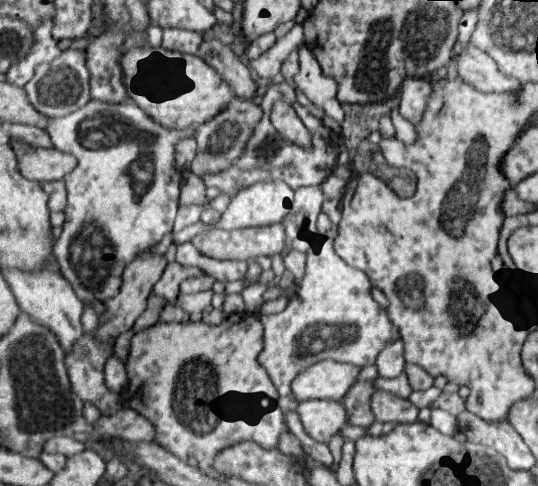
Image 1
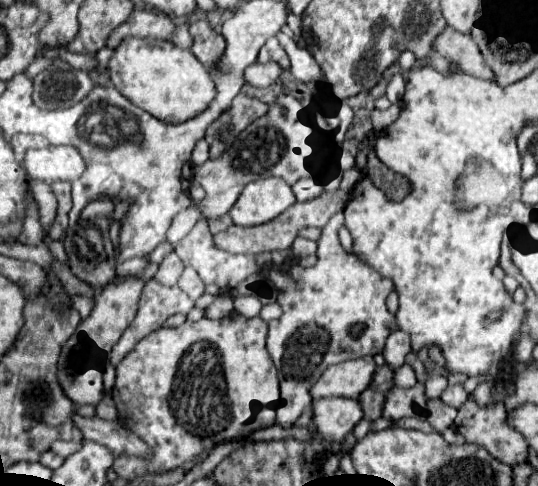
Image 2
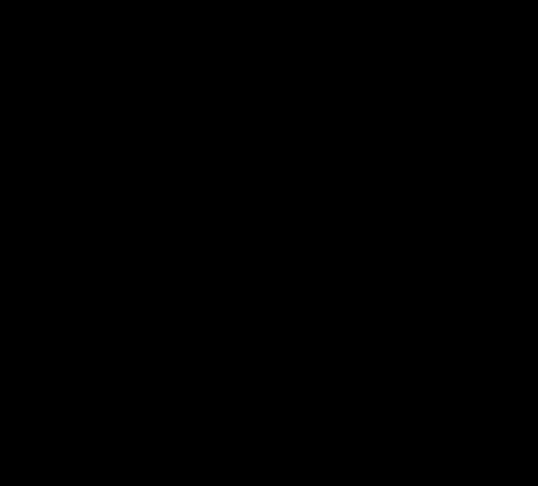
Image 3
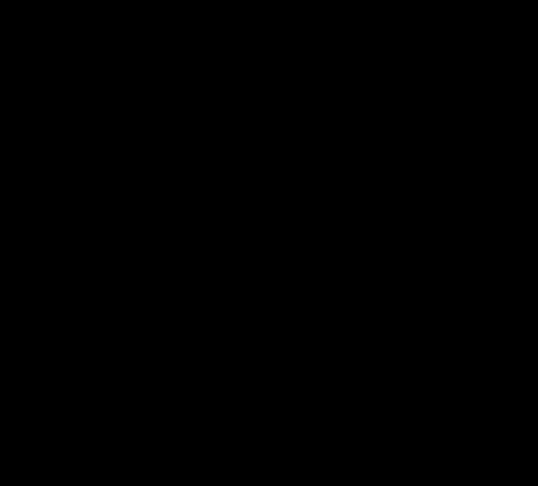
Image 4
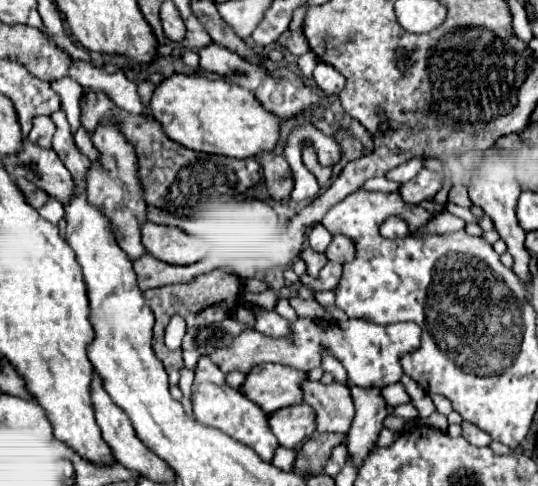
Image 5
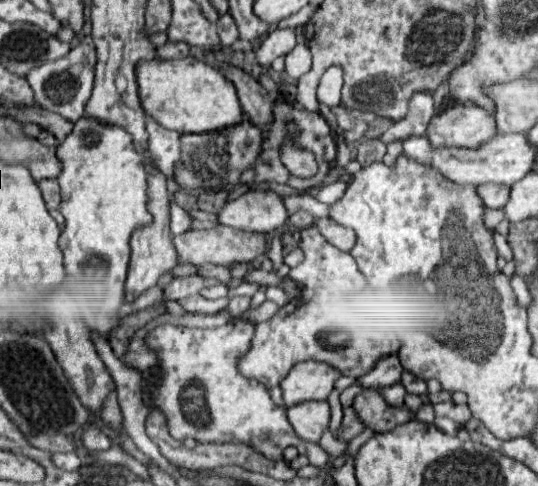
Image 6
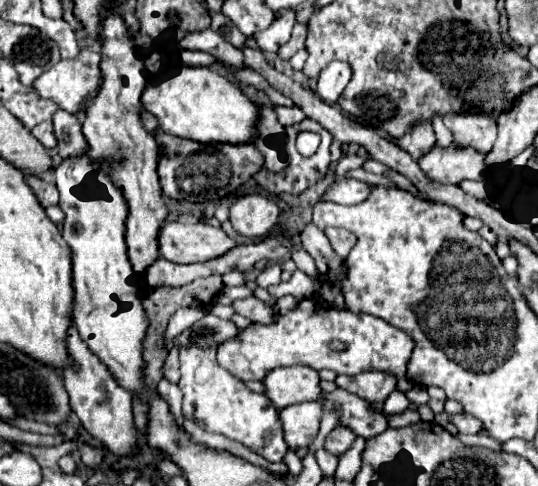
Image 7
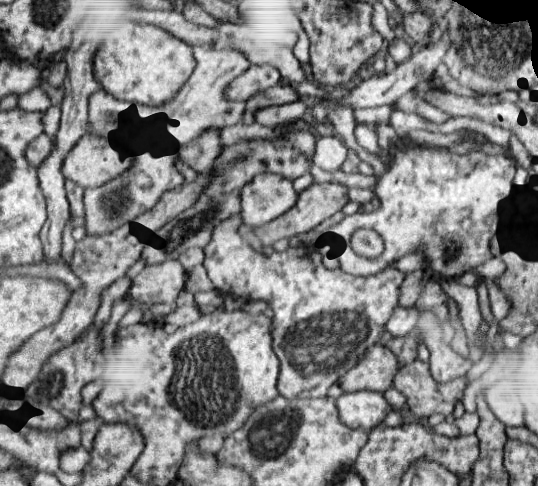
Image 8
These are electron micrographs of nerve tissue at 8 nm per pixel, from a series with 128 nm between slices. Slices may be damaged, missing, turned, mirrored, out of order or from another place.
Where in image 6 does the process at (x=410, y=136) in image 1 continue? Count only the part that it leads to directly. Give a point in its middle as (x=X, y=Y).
(x=508, y=158)

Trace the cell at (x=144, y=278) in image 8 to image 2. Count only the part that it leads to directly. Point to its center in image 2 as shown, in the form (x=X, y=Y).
(x=157, y=303)

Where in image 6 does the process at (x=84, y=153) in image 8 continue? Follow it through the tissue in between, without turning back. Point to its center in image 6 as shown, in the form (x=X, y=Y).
(x=6, y=134)

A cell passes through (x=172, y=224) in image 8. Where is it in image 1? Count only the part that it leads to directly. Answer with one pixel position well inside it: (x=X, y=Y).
(x=298, y=167)

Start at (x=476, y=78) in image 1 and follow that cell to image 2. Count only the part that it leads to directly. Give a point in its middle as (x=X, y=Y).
(x=461, y=49)

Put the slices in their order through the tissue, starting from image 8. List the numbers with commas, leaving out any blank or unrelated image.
8, 2, 1, 6, 7, 5

